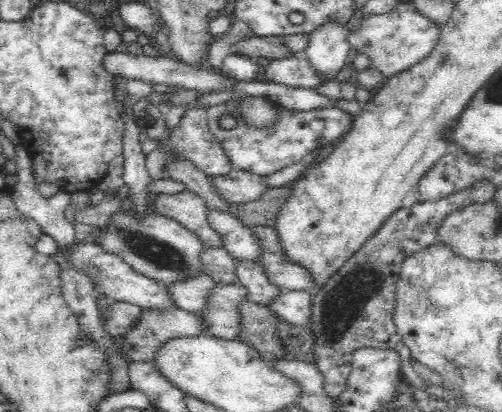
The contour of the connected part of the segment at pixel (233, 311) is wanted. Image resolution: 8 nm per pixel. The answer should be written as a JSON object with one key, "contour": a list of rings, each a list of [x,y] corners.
{"contour":[[[215,283],[205,294],[201,312],[195,312],[197,320],[209,335],[224,340],[238,339],[240,332],[237,304],[245,299],[247,289],[239,283]]]}

